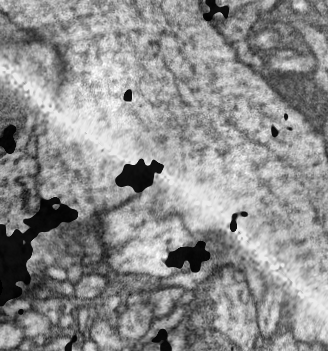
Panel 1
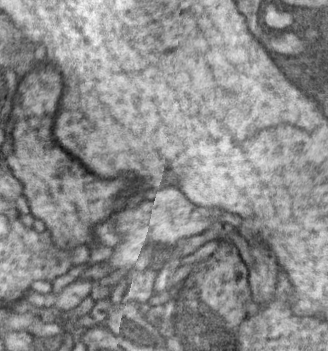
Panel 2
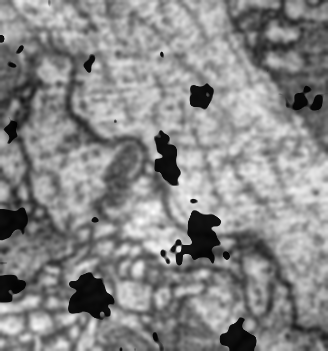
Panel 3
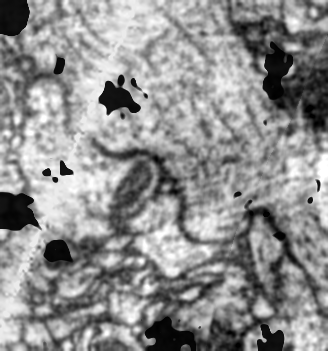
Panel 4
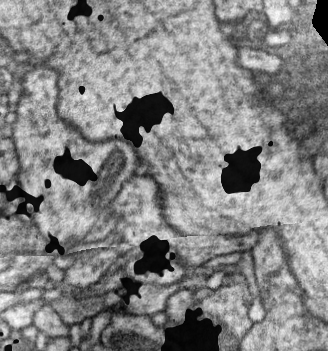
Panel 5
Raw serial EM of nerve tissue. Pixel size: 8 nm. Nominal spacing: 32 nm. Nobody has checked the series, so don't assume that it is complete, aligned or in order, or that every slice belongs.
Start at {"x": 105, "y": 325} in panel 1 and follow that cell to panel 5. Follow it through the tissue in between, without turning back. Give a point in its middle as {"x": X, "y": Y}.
{"x": 133, "y": 338}

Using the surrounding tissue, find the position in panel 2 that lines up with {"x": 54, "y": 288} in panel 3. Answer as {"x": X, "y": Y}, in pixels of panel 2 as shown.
{"x": 40, "y": 308}

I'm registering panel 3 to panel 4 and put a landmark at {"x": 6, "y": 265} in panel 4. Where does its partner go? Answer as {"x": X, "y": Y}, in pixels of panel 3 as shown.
{"x": 8, "y": 249}

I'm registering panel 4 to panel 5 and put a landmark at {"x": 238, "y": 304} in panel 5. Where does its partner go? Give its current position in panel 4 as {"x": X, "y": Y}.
{"x": 235, "y": 298}

